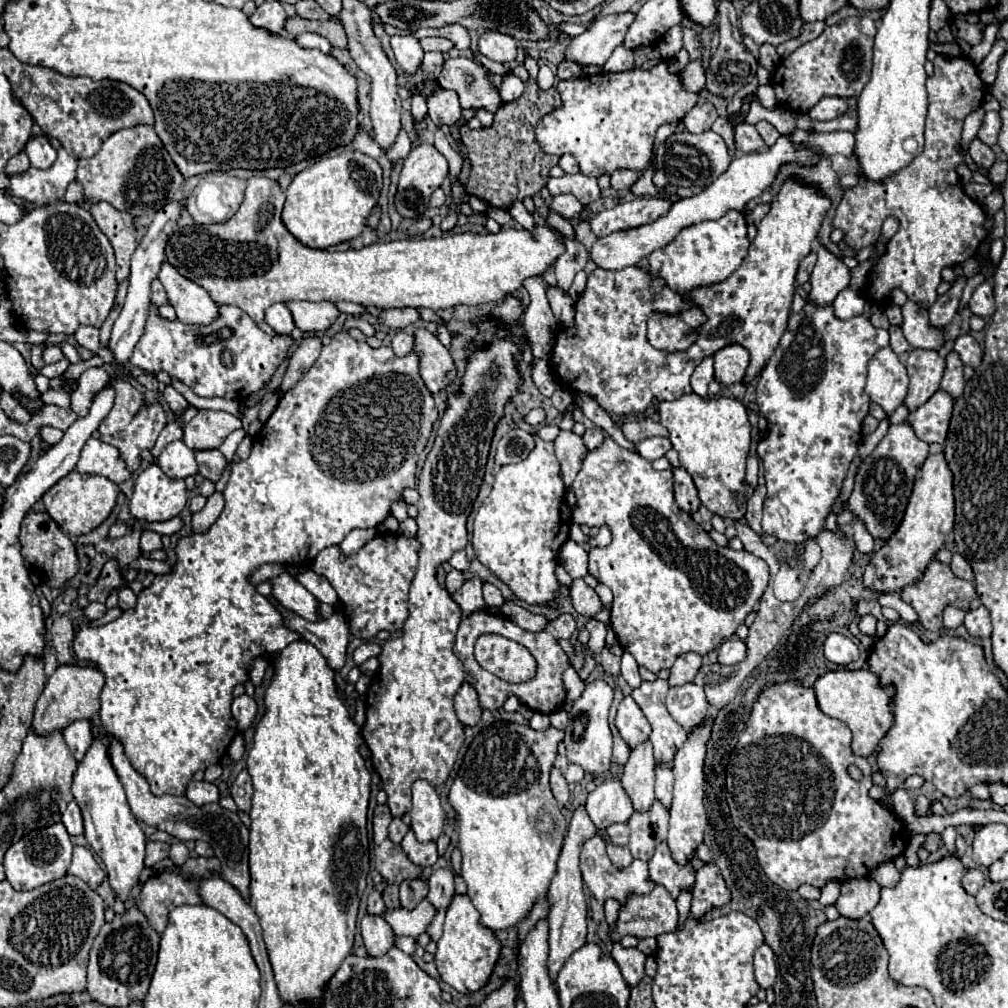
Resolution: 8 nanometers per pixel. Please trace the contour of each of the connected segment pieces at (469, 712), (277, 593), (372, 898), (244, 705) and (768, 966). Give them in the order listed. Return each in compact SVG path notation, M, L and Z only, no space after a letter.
M464 683L456 697L454 697L454 711L458 715L458 719L464 723L464 725L476 725L480 721L480 713L482 713L482 707L478 703L478 695L474 691L474 687L470 687L468 683Z
M280 573L270 579L272 597L286 609L298 613L300 617L316 623L322 621L320 601L290 573Z
M372 891L368 895L368 913L370 915L382 915L384 913L384 901L382 901L382 895L378 891Z
M240 695L240 697L234 699L234 703L232 703L232 717L238 721L240 731L244 731L252 723L254 715L256 715L256 701L252 697Z
M764 943L756 949L754 955L754 975L756 981L762 989L768 989L774 985L776 981L776 963L774 963L774 953L770 951L770 947Z

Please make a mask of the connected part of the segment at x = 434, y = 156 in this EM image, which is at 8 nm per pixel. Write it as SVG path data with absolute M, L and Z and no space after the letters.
M422 143L416 149L412 149L410 155L406 157L406 161L404 161L400 181L398 181L398 193L396 193L396 209L398 209L398 213L402 217L406 217L406 219L422 217L424 211L428 209L428 201L430 201L432 191L442 185L446 175L448 175L448 161L434 145Z

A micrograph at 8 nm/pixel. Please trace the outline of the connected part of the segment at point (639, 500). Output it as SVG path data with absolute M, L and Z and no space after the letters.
M608 437L598 449L586 455L572 489L578 499L578 507L572 509L572 519L598 527L608 525L612 531L612 543L608 547L590 549L588 573L612 589L614 605L610 625L624 651L630 651L638 665L658 673L660 669L670 669L682 653L710 653L736 633L736 627L744 623L746 615L760 601L770 577L768 565L748 551L718 547L692 515L676 505L672 471L656 471L636 451L628 451Z

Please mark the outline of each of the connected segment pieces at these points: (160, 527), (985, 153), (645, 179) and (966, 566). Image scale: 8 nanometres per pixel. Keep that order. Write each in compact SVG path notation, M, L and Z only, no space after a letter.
M174 517L174 519L162 521L162 523L144 523L142 531L154 531L154 533L158 533L162 537L162 535L178 533L182 529L182 525L184 525L184 519L182 517Z
M974 139L974 141L970 143L968 153L970 153L970 157L974 159L974 163L976 163L978 167L982 167L982 169L990 169L992 163L994 163L994 151L992 151L988 145L984 145L980 139Z
M650 169L632 185L632 193L638 195L638 197L656 197L656 195L662 193L662 191L664 191L664 189L654 187L654 183L652 183L652 171L650 171Z
M954 553L952 555L952 563L950 563L950 569L954 571L954 575L958 575L960 579L966 579L966 581L974 581L974 571L970 567L970 563L960 555L960 553Z

